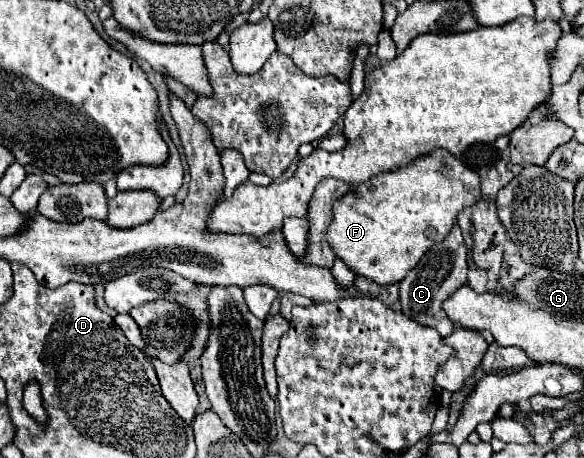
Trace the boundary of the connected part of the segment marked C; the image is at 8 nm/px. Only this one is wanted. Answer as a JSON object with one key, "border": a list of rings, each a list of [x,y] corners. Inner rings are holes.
{"border":[[[456,225],[442,243],[434,245],[420,261],[418,265],[408,271],[408,275],[400,281],[400,305],[402,305],[402,313],[406,317],[412,317],[414,321],[418,321],[420,325],[428,325],[432,329],[436,329],[442,337],[450,335],[454,325],[452,321],[448,321],[448,317],[442,311],[442,301],[444,295],[442,293],[454,293],[458,287],[462,287],[466,283],[466,271],[468,271],[468,263],[466,263],[466,245],[462,241],[462,233],[460,227]]]}

